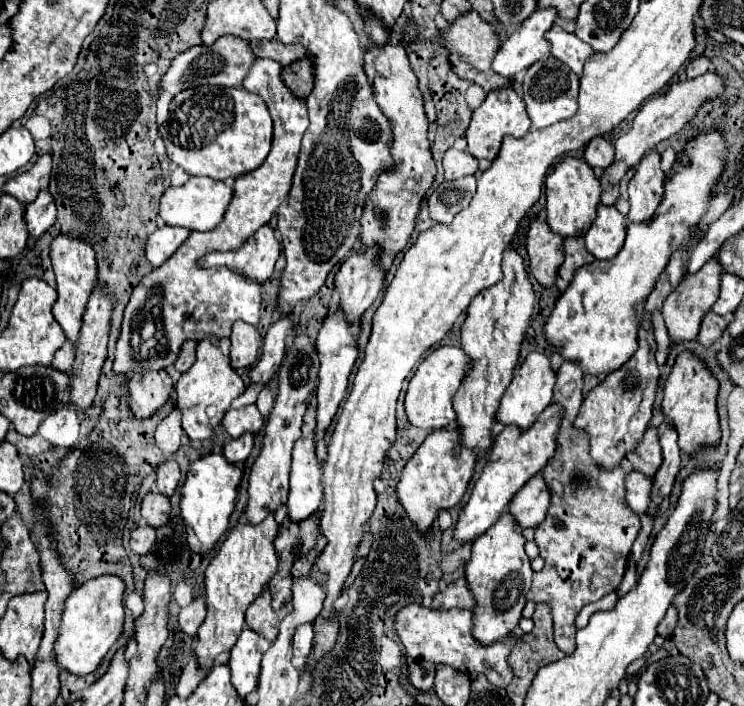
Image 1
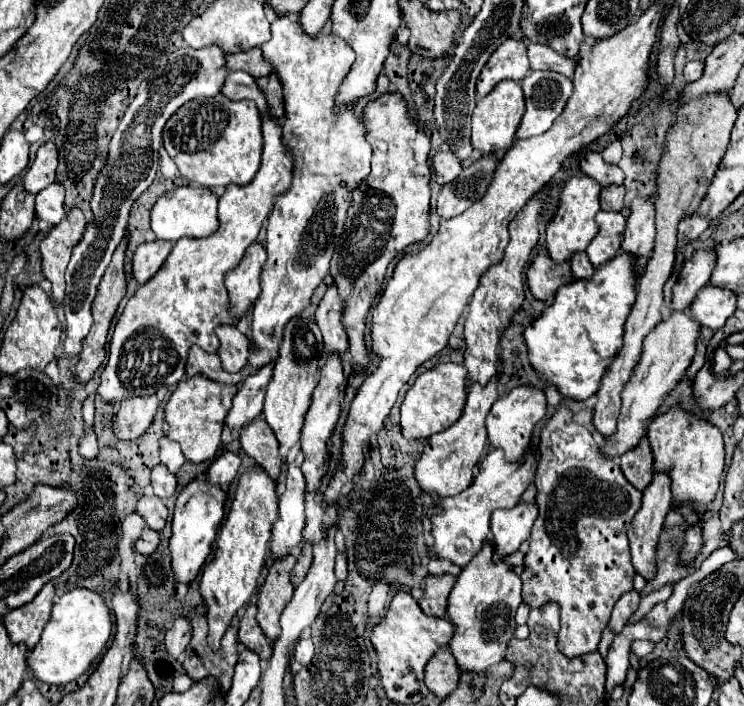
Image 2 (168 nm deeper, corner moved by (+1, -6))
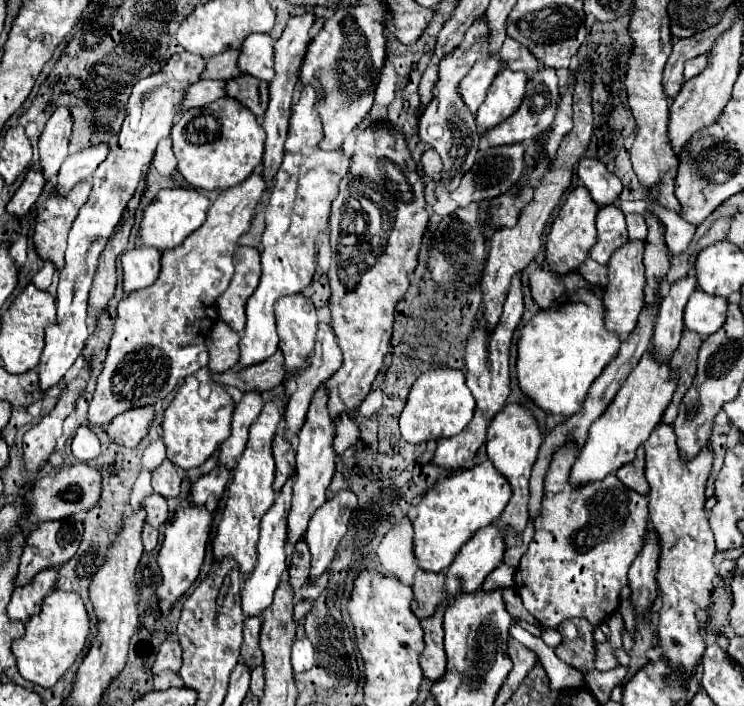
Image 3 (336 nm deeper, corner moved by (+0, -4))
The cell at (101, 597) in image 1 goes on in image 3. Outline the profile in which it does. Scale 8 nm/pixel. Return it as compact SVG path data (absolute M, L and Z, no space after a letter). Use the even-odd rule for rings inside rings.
M52 590L52 594L44 598L42 612L36 618L30 618L30 622L26 624L24 638L16 640L12 646L12 652L18 660L18 672L38 686L54 686L84 650L86 640L90 636L90 624L92 620L80 594Z

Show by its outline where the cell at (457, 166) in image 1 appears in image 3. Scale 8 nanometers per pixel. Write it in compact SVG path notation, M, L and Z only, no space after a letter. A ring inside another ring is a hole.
M428 148L428 150L422 154L422 170L426 172L426 176L434 178L436 182L438 182L440 176L442 176L442 160L440 160L440 156L438 156L432 148Z

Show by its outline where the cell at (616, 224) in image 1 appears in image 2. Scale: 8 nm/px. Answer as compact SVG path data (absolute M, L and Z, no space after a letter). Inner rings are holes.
M597 212L595 216L599 234L587 246L587 256L593 266L605 264L621 250L623 232L625 232L625 218L619 212Z

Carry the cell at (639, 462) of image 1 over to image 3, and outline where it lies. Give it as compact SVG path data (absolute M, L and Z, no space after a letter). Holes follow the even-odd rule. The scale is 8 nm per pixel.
M640 446L640 450L636 452L636 458L632 462L628 462L626 466L616 470L616 476L632 490L640 492L642 496L646 496L650 492L650 486L646 482L646 474L644 474L644 448Z

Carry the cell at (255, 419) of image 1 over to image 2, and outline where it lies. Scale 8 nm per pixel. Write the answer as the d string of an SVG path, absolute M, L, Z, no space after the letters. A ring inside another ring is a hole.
M261 418L253 420L249 426L245 426L241 430L239 436L241 448L255 458L255 462L265 468L265 472L277 480L281 476L281 468L283 468L283 458L279 456L279 442L275 440L275 434L271 432L269 424Z

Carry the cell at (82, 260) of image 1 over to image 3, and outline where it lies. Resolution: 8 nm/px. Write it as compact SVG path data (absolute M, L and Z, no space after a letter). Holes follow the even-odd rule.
M84 180L76 184L68 198L48 198L44 204L38 206L38 218L34 228L34 246L38 256L44 262L52 262L56 270L64 268L64 250L66 250L66 236L76 220L80 208L88 202L90 184Z

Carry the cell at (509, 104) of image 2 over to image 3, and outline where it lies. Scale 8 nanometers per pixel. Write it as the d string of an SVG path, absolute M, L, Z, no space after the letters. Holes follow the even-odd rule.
M508 68L494 78L486 100L476 112L476 124L482 132L496 128L520 108L526 92L526 80L524 72L512 72Z

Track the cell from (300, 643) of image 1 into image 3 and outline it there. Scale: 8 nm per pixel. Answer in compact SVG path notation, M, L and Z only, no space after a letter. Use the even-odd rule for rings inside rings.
M308 638L296 640L292 646L292 666L294 672L304 672L314 666L314 646Z

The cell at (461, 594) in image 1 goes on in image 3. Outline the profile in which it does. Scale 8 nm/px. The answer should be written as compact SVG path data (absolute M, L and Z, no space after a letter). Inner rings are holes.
M418 568L416 572L416 580L414 580L414 602L412 602L412 610L414 614L424 620L430 618L436 608L448 598L444 592L444 582L446 582L446 574L432 574L428 570Z

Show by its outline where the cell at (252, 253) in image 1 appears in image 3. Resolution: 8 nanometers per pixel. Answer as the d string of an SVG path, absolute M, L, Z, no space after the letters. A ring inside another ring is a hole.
M238 246L234 254L234 268L234 278L216 302L216 308L220 304L220 320L224 320L234 332L242 332L246 324L246 300L256 290L260 278L260 252L250 246Z

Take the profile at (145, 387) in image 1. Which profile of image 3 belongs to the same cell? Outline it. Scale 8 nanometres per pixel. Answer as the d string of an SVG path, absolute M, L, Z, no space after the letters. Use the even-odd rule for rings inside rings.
M142 406L142 408L130 408L124 414L118 414L106 428L112 442L134 448L146 434L148 426L154 420L154 408Z

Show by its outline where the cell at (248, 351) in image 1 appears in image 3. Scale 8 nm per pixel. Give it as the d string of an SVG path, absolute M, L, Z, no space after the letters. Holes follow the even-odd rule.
M216 322L208 334L208 350L210 350L208 368L212 372L226 372L234 368L240 362L238 342L240 336L226 322Z

